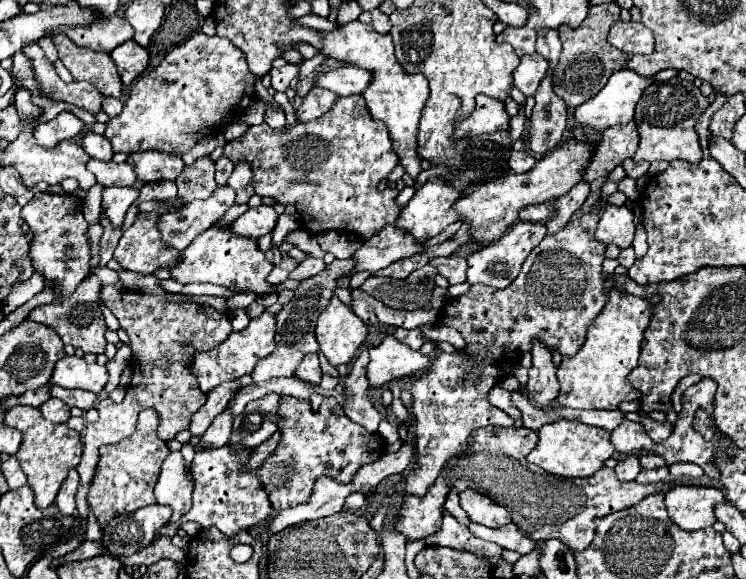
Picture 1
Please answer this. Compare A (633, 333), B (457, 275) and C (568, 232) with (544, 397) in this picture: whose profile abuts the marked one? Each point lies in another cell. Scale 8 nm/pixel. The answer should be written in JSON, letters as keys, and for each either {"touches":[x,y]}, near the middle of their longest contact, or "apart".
{"A":{"touches":[559,384]},"B":"apart","C":{"touches":[542,343]}}

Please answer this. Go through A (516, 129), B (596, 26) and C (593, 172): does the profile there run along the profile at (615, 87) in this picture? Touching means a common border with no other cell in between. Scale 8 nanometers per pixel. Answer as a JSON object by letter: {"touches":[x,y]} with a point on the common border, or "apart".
{"A":"apart","B":{"touches":[600,89]},"C":{"touches":[618,125]}}

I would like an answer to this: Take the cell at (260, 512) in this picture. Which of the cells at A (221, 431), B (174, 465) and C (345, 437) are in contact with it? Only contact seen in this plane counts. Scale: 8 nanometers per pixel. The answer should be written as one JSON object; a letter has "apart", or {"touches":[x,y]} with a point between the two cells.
{"A":{"touches":[212,447]},"B":{"touches":[192,496]},"C":{"touches":[265,490]}}

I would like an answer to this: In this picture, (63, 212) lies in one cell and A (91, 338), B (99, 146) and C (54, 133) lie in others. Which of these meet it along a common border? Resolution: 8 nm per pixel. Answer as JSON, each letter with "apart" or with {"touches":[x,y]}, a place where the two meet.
{"A":{"touches":[75,288]},"B":"apart","C":"apart"}

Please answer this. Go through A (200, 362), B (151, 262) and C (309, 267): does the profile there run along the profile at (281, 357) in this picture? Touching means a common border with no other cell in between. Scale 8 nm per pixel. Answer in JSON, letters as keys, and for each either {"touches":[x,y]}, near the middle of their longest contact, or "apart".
{"A":{"touches":[272,350]},"B":"apart","C":{"touches":[313,275]}}

